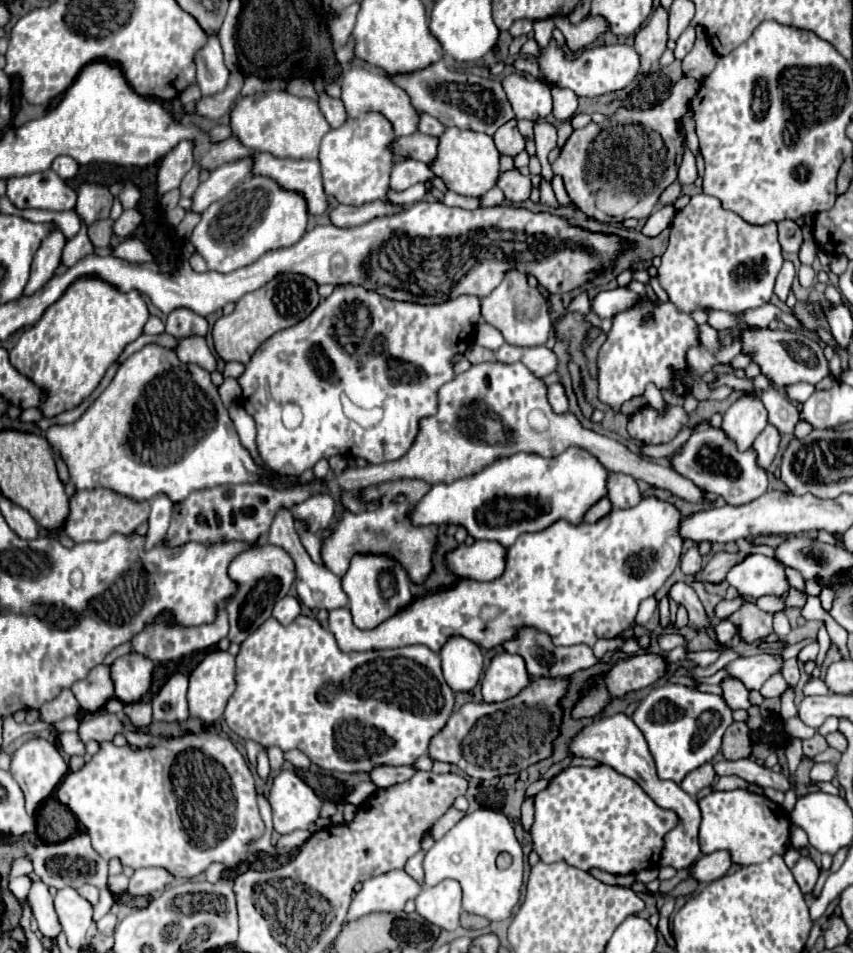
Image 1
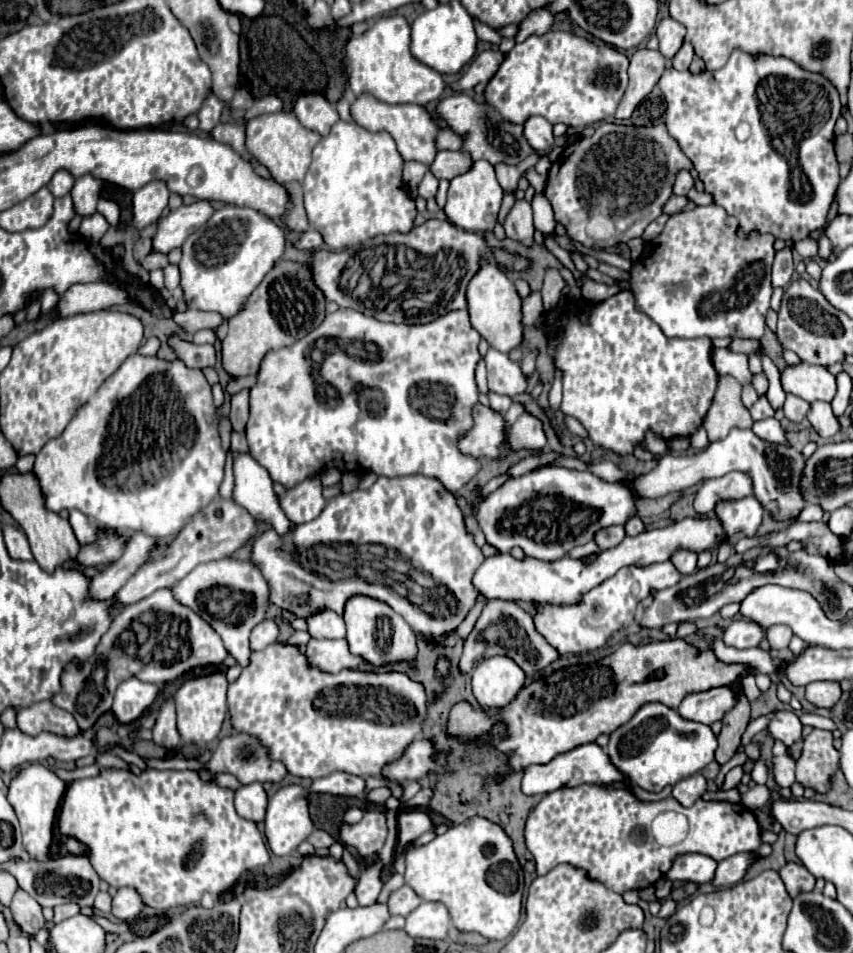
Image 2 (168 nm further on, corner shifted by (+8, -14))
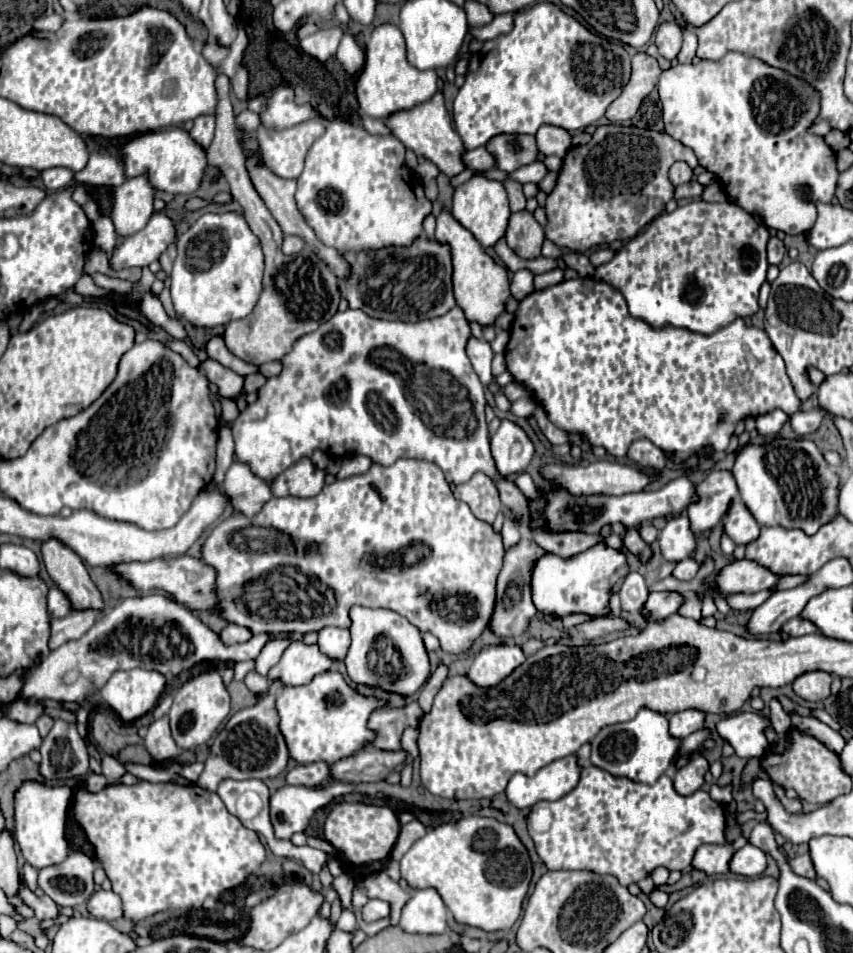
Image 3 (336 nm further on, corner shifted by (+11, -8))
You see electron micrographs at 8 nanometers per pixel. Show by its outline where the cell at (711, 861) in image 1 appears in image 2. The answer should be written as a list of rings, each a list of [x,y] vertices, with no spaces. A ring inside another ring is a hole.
[[[761,845],[757,849],[757,853],[753,855],[745,855],[745,853],[737,853],[729,859],[723,859],[719,861],[717,865],[717,871],[715,871],[715,879],[713,879],[713,885],[715,887],[723,887],[723,885],[735,885],[739,881],[743,881],[743,877],[747,875],[747,871],[757,863],[761,861],[763,857],[767,857],[769,853],[772,853],[771,845]]]

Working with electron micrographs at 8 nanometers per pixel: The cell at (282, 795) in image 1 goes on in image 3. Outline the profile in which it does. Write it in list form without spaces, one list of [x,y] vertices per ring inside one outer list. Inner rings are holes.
[[[336,781],[330,789],[302,789],[294,785],[280,787],[270,797],[270,819],[276,839],[290,839],[294,833],[300,833],[308,827],[312,815],[328,805],[334,797],[352,793],[354,783]]]

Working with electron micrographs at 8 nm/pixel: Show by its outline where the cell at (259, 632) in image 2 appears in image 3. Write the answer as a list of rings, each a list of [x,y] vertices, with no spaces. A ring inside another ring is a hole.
[[[230,625],[222,631],[222,641],[226,641],[228,645],[234,645],[234,643],[246,643],[254,637],[254,633],[248,629],[248,627],[242,627],[242,625]]]

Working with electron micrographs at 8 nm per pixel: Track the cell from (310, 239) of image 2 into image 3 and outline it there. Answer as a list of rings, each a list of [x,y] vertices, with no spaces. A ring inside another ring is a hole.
[[[288,235],[288,237],[284,237],[284,245],[282,245],[282,251],[284,251],[286,255],[292,255],[292,253],[298,253],[300,249],[304,249],[304,245],[306,245],[306,241],[304,241],[302,237],[294,237],[294,235]]]

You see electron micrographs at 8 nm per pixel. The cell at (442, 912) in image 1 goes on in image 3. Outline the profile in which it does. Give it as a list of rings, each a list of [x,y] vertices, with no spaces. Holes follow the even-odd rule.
[[[422,889],[402,909],[400,927],[406,933],[444,933],[446,907],[434,889]]]

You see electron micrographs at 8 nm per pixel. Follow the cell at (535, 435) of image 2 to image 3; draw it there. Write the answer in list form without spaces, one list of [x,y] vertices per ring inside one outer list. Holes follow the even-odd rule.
[[[504,419],[492,437],[492,457],[502,475],[516,475],[526,469],[534,455],[534,443],[514,421]]]

